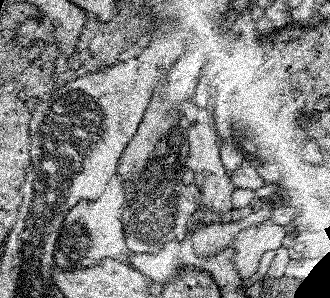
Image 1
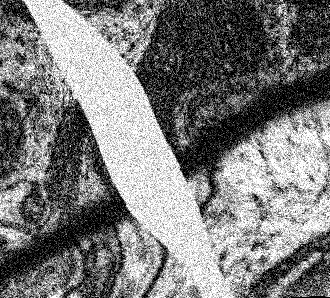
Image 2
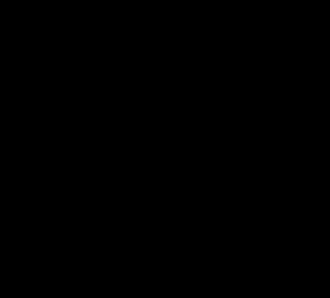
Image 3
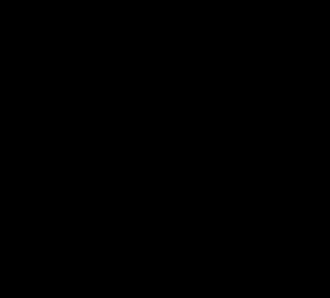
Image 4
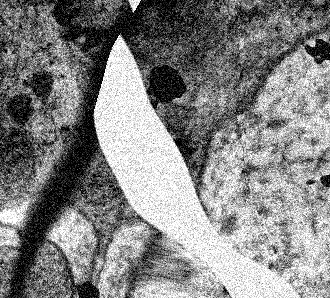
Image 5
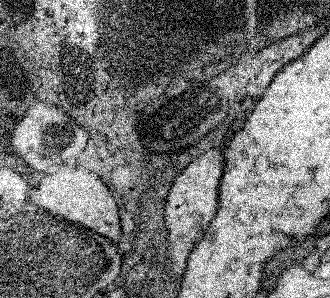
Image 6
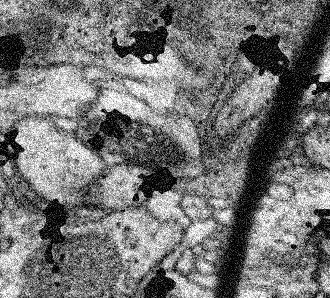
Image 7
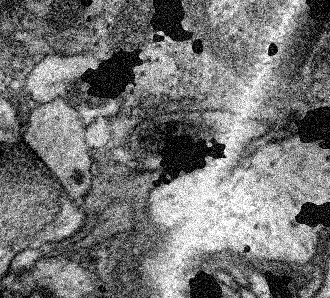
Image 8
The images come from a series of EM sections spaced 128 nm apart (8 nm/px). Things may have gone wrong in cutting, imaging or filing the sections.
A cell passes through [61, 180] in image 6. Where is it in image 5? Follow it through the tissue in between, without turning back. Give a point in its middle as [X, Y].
[74, 236]

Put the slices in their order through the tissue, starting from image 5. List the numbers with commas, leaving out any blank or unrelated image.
5, 2, 6, 8, 7, 1

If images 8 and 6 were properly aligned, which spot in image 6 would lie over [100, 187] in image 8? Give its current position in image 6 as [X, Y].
[124, 201]

